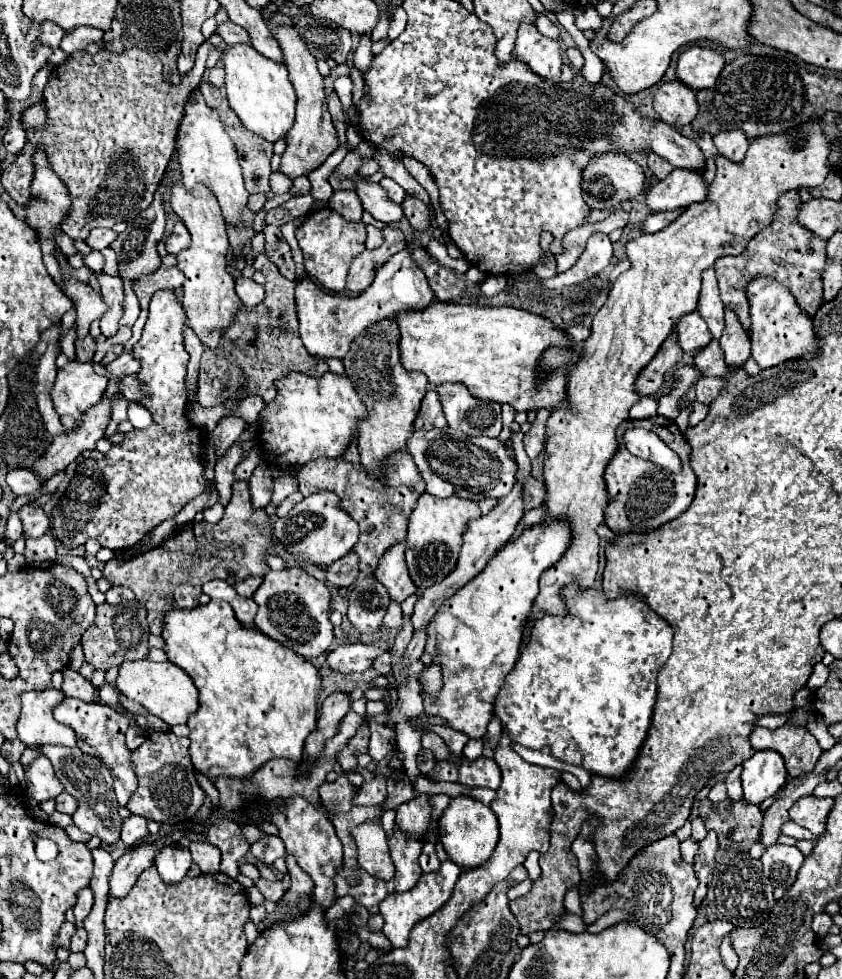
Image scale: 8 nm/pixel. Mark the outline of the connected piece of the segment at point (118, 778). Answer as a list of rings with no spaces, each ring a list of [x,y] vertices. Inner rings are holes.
[[[66,697],[62,701],[62,705],[54,711],[54,717],[58,723],[74,729],[78,747],[86,755],[94,755],[108,765],[110,775],[112,775],[112,787],[116,793],[116,801],[120,807],[126,807],[128,797],[132,797],[132,793],[136,791],[136,775],[134,775],[134,765],[132,765],[132,753],[124,743],[124,733],[126,733],[130,721],[110,707],[102,707],[96,703],[84,703],[80,699],[72,699],[72,697]]]

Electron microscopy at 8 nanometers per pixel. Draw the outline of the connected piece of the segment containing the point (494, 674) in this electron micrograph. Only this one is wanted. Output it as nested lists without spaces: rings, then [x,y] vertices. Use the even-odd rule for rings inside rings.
[[[550,521],[544,525],[534,525],[526,529],[518,539],[508,543],[496,553],[482,573],[478,573],[466,587],[462,587],[454,597],[450,597],[436,613],[428,625],[428,641],[420,661],[424,665],[438,663],[442,669],[442,689],[436,695],[422,693],[426,715],[442,717],[448,727],[468,735],[470,739],[480,739],[486,733],[486,725],[492,719],[494,699],[504,685],[504,677],[512,671],[522,643],[522,625],[532,609],[532,601],[538,593],[538,579],[544,569],[552,567],[564,549],[568,549],[570,527],[566,521]]]

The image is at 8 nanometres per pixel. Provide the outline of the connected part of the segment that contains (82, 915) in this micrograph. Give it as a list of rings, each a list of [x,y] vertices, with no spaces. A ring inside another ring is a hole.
[[[80,889],[76,895],[76,905],[74,905],[74,915],[76,915],[76,925],[80,927],[82,921],[86,919],[86,915],[90,913],[92,905],[94,905],[94,897],[92,897],[92,889]]]

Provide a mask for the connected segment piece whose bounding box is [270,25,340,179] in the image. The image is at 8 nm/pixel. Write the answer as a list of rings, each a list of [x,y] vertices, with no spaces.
[[[284,25],[270,27],[270,33],[274,35],[274,39],[278,41],[282,53],[284,53],[284,65],[288,67],[290,81],[292,81],[296,97],[298,97],[296,121],[294,121],[292,129],[288,131],[288,137],[286,137],[288,147],[284,151],[282,163],[280,163],[280,173],[284,173],[290,179],[296,179],[300,175],[308,175],[310,171],[318,169],[326,161],[326,157],[338,149],[340,143],[338,143],[338,135],[336,135],[332,117],[324,105],[326,91],[324,91],[322,75],[318,73],[314,55],[308,51],[306,43],[298,37],[298,31],[294,27],[284,27]]]

